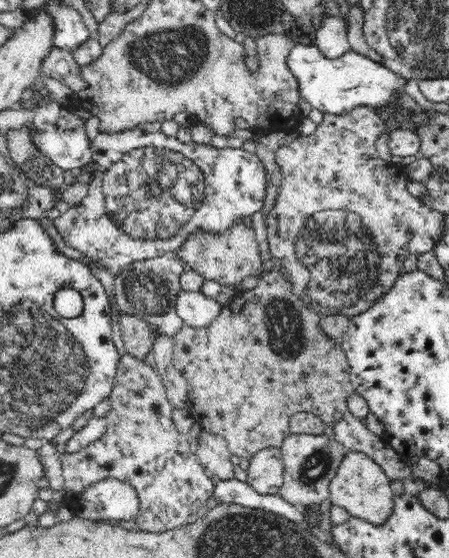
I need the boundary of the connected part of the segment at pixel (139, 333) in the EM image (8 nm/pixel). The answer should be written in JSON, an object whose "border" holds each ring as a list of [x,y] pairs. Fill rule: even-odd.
{"border":[[[119,314],[121,314],[121,317],[119,317],[119,327],[122,331],[122,340],[126,353],[138,360],[144,361],[153,349],[149,323],[132,315]]]}

